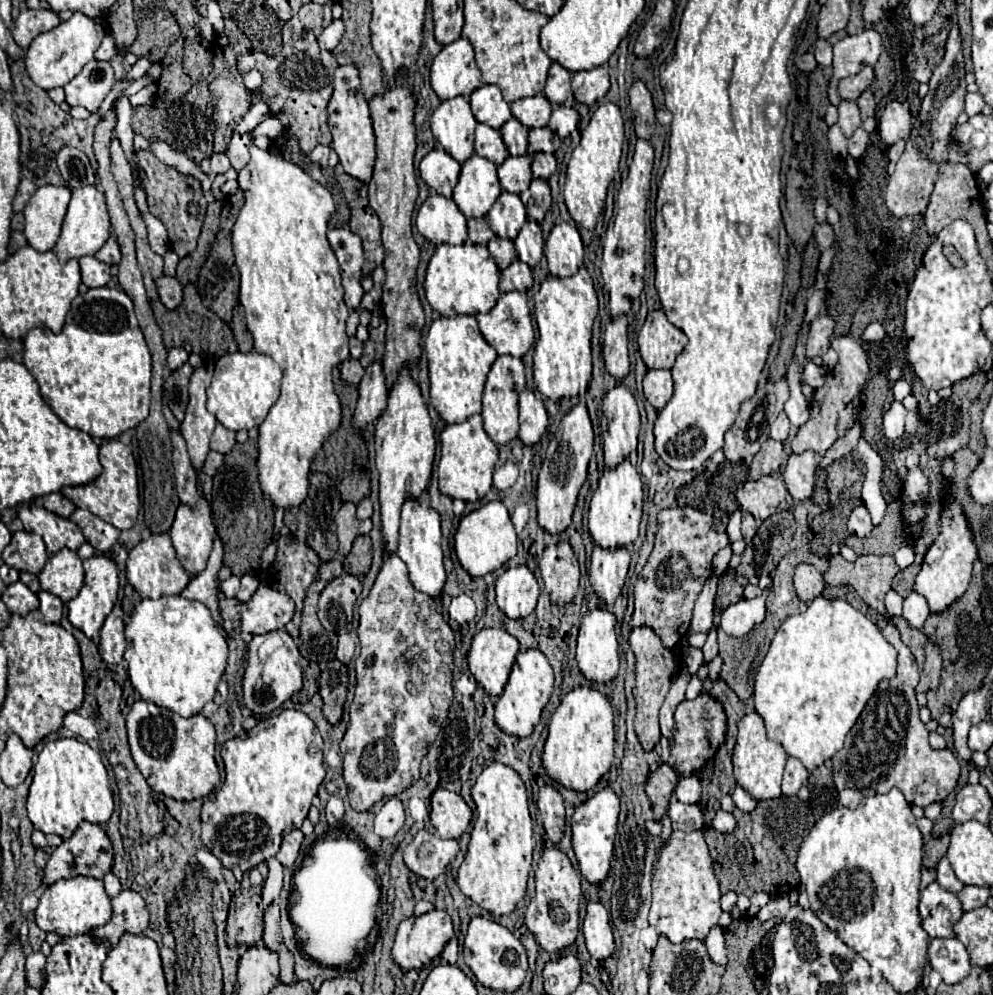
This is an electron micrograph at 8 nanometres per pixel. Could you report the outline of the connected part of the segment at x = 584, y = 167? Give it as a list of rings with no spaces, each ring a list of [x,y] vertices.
[[[615,102],[601,104],[593,116],[587,128],[581,131],[579,146],[573,150],[571,160],[567,164],[567,180],[565,180],[565,196],[567,196],[567,210],[579,222],[581,226],[593,230],[597,216],[601,214],[605,206],[605,194],[609,184],[613,182],[615,172],[619,170],[619,158],[621,158],[621,146],[623,146],[623,116]]]

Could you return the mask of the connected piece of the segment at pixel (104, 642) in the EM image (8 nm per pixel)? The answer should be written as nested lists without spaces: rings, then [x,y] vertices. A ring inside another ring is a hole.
[[[117,604],[113,612],[105,618],[105,624],[101,628],[99,636],[99,658],[105,664],[121,664],[123,652],[125,652],[125,636],[123,636],[123,612]]]

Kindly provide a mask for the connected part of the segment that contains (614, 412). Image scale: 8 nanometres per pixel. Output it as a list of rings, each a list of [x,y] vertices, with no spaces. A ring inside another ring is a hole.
[[[617,384],[611,388],[603,398],[603,414],[607,424],[603,426],[603,450],[605,450],[605,466],[615,466],[619,458],[627,458],[637,448],[637,434],[639,434],[639,408],[629,392],[627,386]]]

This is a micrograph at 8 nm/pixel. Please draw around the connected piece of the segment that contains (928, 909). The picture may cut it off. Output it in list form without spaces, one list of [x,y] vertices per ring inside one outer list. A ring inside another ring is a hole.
[[[931,882],[921,892],[919,916],[929,938],[953,938],[953,924],[963,916],[963,906],[957,894],[943,890],[937,882]]]

